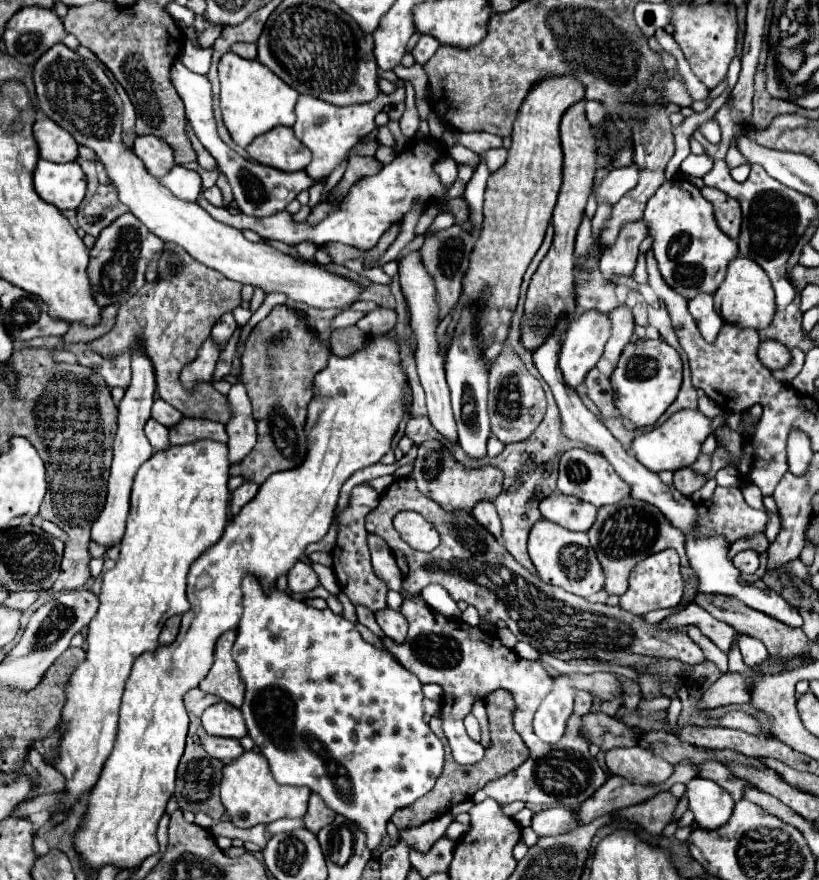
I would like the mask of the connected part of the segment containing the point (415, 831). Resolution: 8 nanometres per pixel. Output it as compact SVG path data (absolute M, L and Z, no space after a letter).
M447 812L445 816L433 820L433 822L425 822L417 828L409 828L409 830L401 830L401 840L409 846L415 848L417 852L429 852L431 846L445 834L445 830L449 828L449 824L453 822L453 814Z

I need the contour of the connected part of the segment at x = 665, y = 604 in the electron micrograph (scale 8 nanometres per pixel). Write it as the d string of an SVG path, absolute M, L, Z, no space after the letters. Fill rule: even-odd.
M663 550L657 554L651 554L643 562L639 562L631 576L629 576L629 588L619 600L619 608L631 612L631 614L645 614L649 610L659 610L659 608L673 608L679 604L683 596L685 580L681 576L681 566L679 566L679 554L675 550Z

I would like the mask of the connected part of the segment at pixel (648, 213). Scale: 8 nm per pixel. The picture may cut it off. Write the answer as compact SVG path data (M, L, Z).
M667 180L649 198L645 208L645 222L649 222L649 236L653 236L653 254L659 272L677 294L691 300L697 294L715 294L723 282L727 264L737 256L737 242L725 236L715 218L713 206L705 202L701 190L687 180Z

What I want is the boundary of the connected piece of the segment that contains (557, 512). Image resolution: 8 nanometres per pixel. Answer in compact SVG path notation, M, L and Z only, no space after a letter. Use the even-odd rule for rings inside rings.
M561 492L543 498L539 510L543 518L549 518L551 522L557 522L577 532L587 532L597 516L597 508L593 504L579 500L575 496L565 496Z

